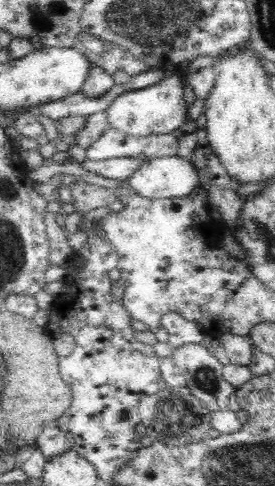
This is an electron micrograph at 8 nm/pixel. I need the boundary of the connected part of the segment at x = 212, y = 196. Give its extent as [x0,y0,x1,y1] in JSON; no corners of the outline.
[176,128,244,232]

